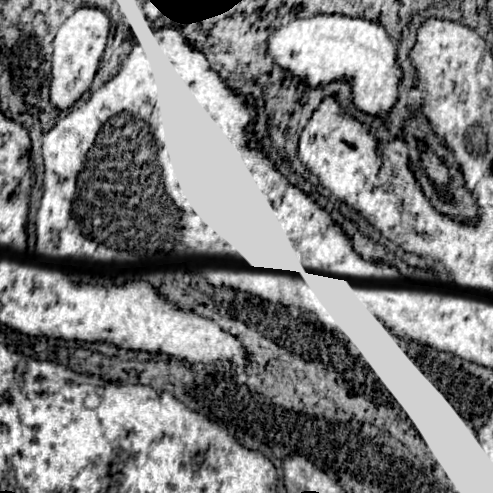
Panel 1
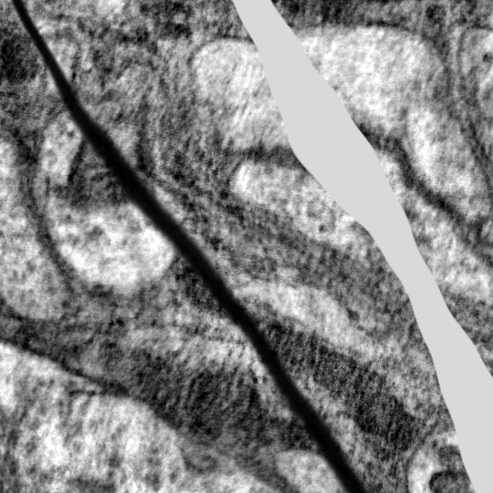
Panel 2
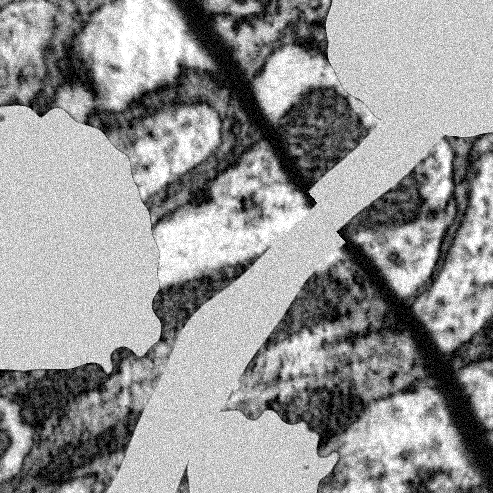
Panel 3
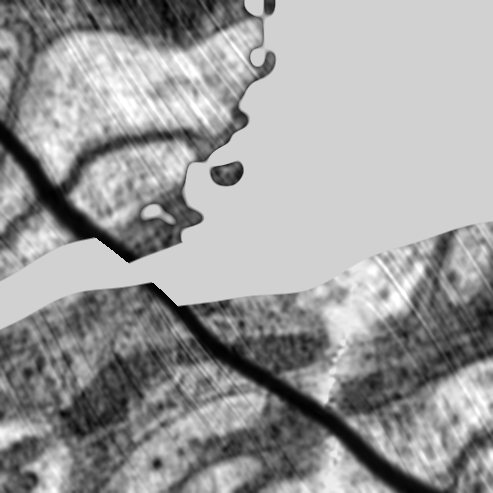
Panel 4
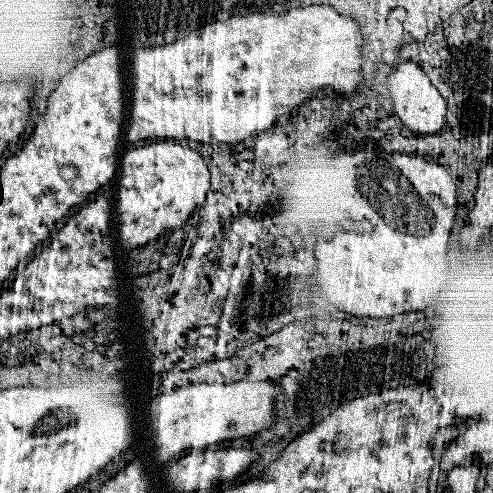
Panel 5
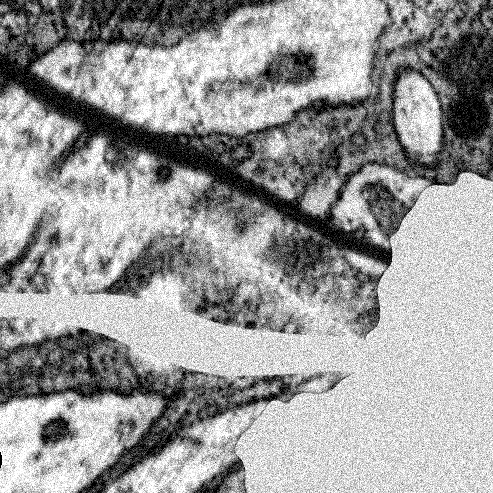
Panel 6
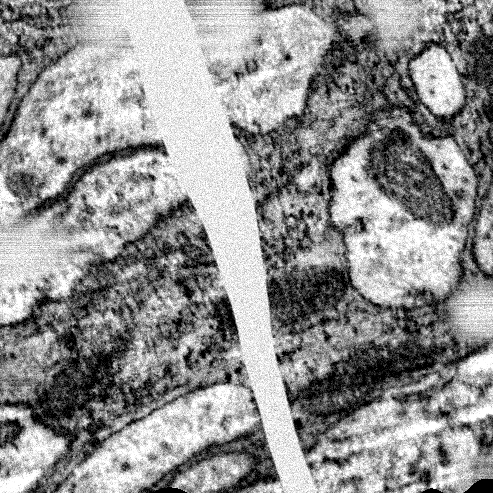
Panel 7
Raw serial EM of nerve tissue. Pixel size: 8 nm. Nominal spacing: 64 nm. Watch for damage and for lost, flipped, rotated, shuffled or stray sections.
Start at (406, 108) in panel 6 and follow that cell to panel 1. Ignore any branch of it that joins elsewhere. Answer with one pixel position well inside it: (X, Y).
(76, 51)

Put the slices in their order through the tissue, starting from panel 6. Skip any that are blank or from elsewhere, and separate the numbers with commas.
6, 5, 7, 4, 2, 3, 1

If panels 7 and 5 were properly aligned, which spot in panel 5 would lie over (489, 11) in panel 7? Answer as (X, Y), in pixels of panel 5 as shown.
(463, 17)

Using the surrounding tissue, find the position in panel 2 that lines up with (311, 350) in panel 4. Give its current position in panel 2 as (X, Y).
(187, 282)

